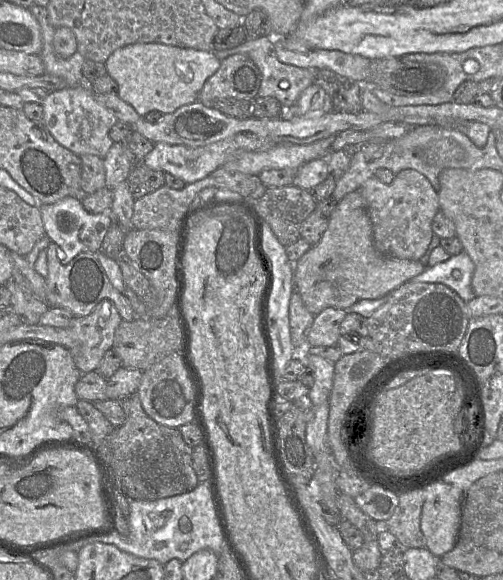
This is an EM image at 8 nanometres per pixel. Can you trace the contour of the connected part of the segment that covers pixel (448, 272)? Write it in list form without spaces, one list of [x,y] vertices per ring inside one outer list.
[[[466,251],[451,256],[445,262],[426,269],[410,281],[426,283],[442,283],[455,291],[466,303],[476,295],[472,290],[472,277],[475,265]]]

